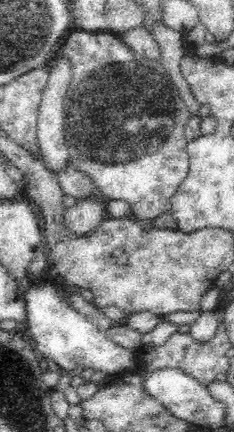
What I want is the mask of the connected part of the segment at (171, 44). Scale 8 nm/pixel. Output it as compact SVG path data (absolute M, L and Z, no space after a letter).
M157 24L153 30L153 38L159 42L161 48L161 66L169 72L173 84L179 88L183 102L187 104L187 110L191 116L199 116L201 104L195 100L189 84L185 82L183 74L181 74L181 60L187 54L187 46L185 46L185 36L181 32L171 30L165 24Z

